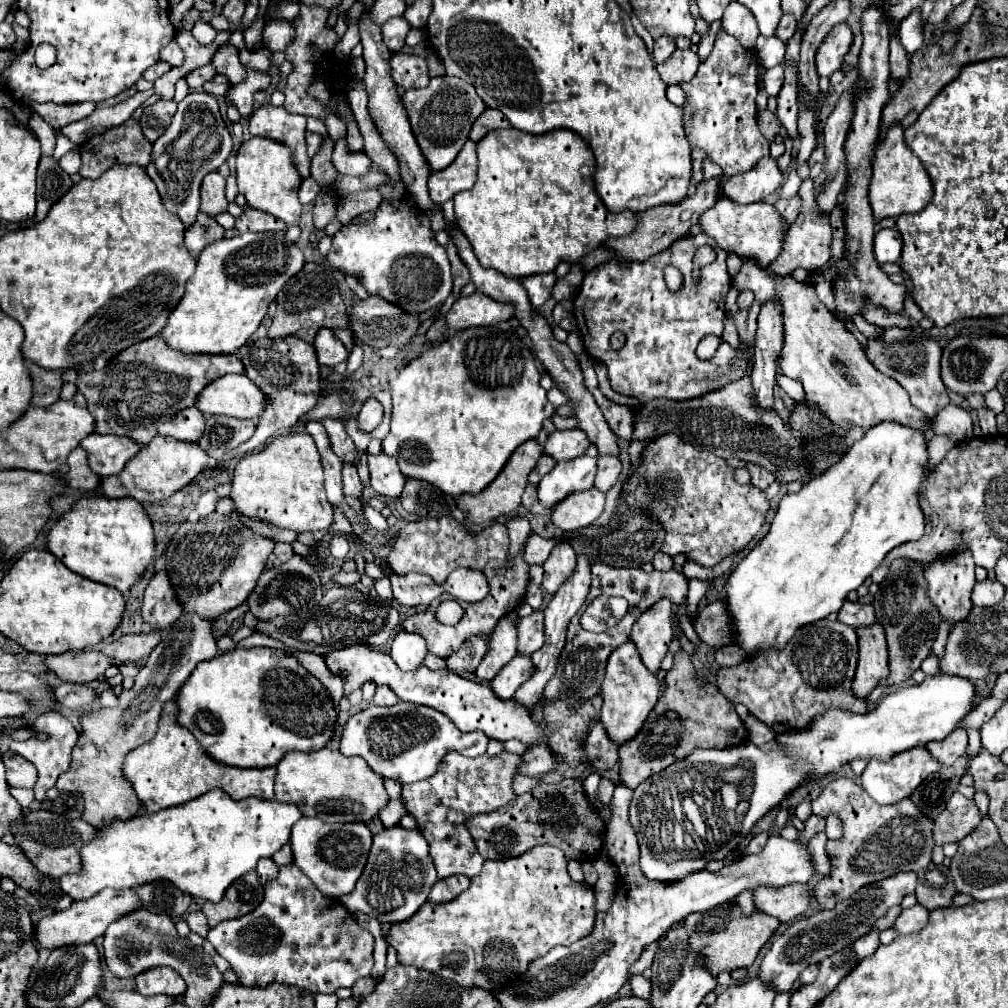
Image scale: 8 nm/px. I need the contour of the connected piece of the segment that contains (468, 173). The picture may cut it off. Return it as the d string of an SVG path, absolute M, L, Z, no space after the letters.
M468 140L462 152L458 154L458 160L454 160L450 168L444 168L442 172L432 172L428 180L430 198L436 204L444 204L446 200L454 198L454 194L472 188L476 182L476 166L478 166L476 142Z

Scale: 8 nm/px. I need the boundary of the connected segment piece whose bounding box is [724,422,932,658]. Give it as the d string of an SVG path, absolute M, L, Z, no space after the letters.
M882 422L878 424L876 428L870 428L862 440L854 442L854 446L842 456L842 460L834 466L830 466L824 474L816 476L814 480L806 482L802 486L800 492L796 494L786 494L782 500L780 500L780 506L776 510L776 516L770 524L770 530L768 534L752 548L752 552L742 558L742 562L732 570L732 574L728 576L724 588L726 588L726 610L730 612L730 618L732 618L732 632L734 632L734 646L740 646L744 652L746 652L746 658L758 654L758 652L764 652L764 650L778 650L778 648L784 648L790 638L794 636L794 632L806 624L812 624L816 620L822 620L826 618L828 614L832 612L838 612L848 596L848 592L852 590L858 590L864 580L882 564L884 556L898 544L904 544L904 542L912 542L912 540L918 540L922 534L924 534L924 526L926 526L926 520L924 520L924 514L922 514L922 508L918 504L920 500L920 484L922 480L926 478L928 472L932 472L932 468L926 466L926 460L928 454L926 454L926 438L920 434L920 432L914 432L906 426L900 426L896 422Z

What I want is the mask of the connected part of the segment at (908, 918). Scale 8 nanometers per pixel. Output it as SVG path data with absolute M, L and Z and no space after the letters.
M916 904L912 908L906 908L902 910L902 914L898 916L894 928L898 934L910 934L910 932L918 932L926 926L928 922L928 916L930 916L930 910L928 908L922 908L922 904Z

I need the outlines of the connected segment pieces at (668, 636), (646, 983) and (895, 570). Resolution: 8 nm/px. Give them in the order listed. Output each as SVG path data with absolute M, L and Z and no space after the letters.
M662 598L658 604L650 606L634 624L630 638L634 640L646 668L658 672L672 640L672 602Z
M636 975L632 976L630 984L632 984L632 994L634 996L644 998L644 1000L650 998L650 980L646 980L642 975Z
M894 560L886 580L880 584L878 598L874 598L874 608L878 624L882 624L886 632L890 652L890 676L880 684L900 684L908 680L930 654L940 624L940 612L928 598L924 568L914 560Z

